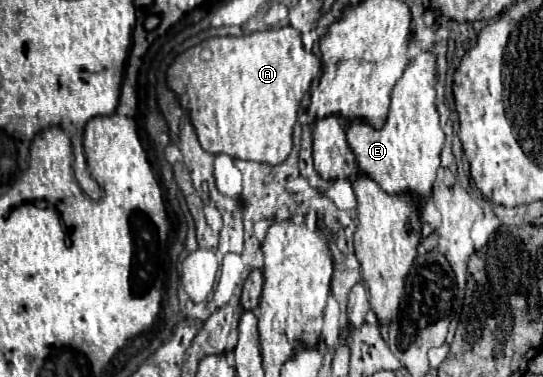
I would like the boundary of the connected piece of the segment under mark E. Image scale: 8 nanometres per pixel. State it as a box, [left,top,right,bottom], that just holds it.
[347,52,445,202]

